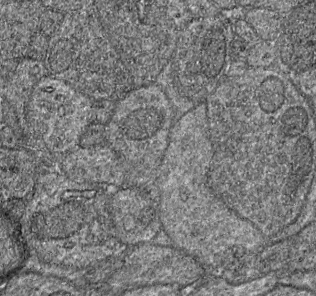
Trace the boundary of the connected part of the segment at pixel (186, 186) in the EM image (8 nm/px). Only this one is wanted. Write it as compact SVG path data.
M205 102L196 103L191 110L174 121L155 179L161 193L157 211L162 229L173 241L173 247L200 263L206 277L220 275L223 258L229 248L238 246L246 253L258 253L268 244L268 238L252 222L230 209L210 188L208 172L213 153L207 105Z

